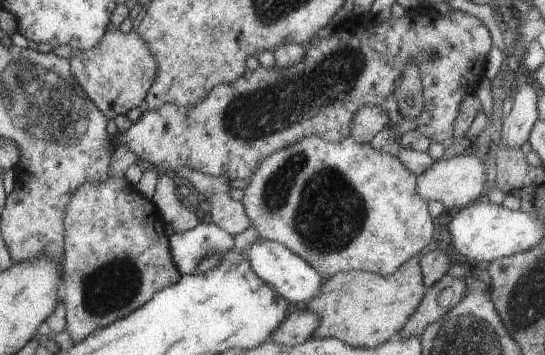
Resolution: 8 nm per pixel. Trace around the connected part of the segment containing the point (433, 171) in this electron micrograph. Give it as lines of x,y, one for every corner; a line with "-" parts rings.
476,151
470,155
454,156
446,160
434,160
422,173
417,175
415,192
428,201
440,201
444,208
462,207
468,201
481,199
482,187
485,186
484,152

